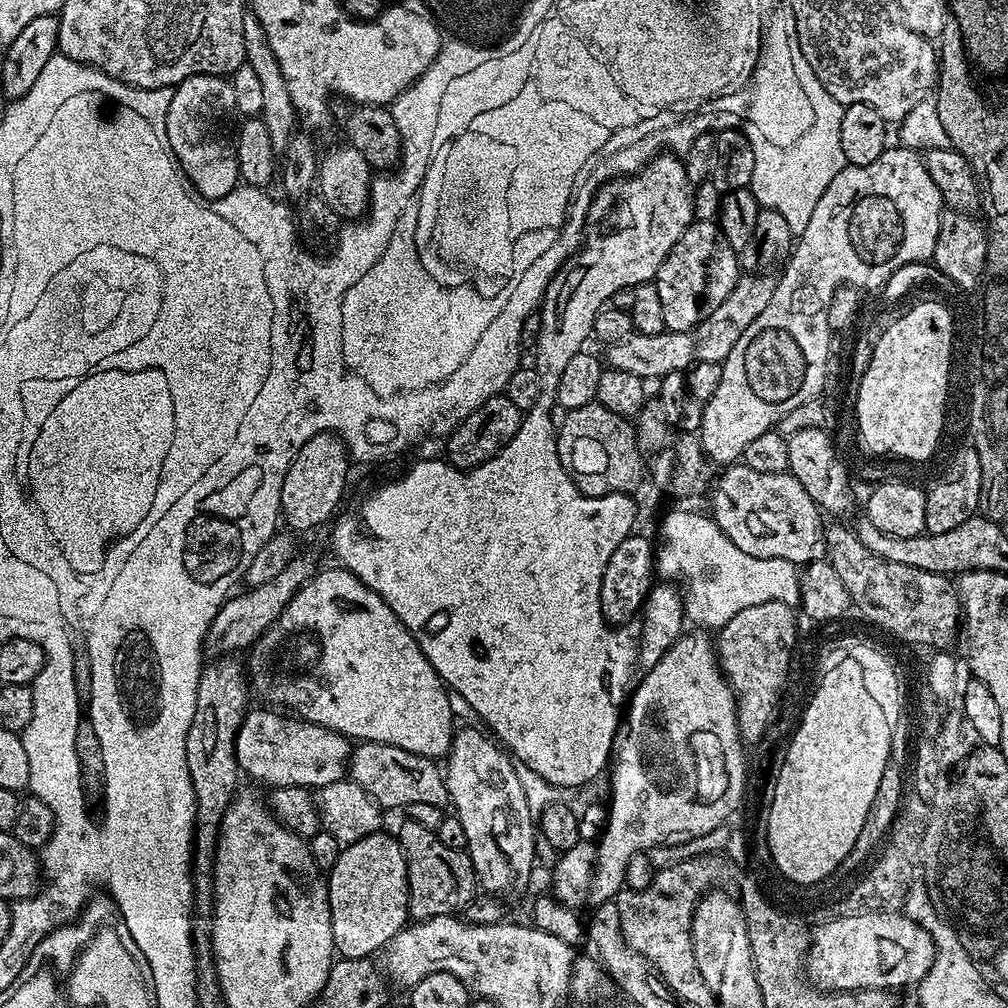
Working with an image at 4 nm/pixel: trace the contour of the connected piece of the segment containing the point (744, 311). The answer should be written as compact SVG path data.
M768 274L741 275L734 290L730 290L726 302L722 302L722 306L718 306L714 314L707 316L691 332L669 332L667 330L658 334L636 332L624 338L622 342L607 345L607 367L626 370L626 374L638 374L645 382L652 382L666 374L687 373L695 363L720 364L728 357L730 350L734 350L734 342L738 342L738 338L746 334L746 326L750 326L750 322L754 322L754 318L758 318L758 314L766 310L774 287L773 277L770 277L771 275Z

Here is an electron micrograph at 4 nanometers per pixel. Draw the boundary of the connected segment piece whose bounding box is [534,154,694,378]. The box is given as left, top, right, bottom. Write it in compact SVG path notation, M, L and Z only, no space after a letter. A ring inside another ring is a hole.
M659 154L643 168L629 175L615 177L598 188L590 202L588 216L584 219L580 248L554 274L538 309L541 332L534 349L534 367L540 377L555 378L562 374L562 370L566 370L570 358L574 358L574 354L578 354L587 345L584 343L590 340L598 310L609 303L616 290L655 281L674 242L678 242L678 238L682 238L685 230L694 223L693 191L693 185L686 178L683 159L675 154Z

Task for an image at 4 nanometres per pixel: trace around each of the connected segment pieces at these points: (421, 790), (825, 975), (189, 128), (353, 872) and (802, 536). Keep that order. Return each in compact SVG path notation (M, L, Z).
M369 740L357 743L350 759L350 778L370 794L370 798L381 809L400 808L406 810L414 802L430 802L430 806L443 809L449 803L448 782L435 759L431 756L410 754L402 746L390 746Z
M883 911L868 914L858 914L856 917L838 918L834 922L827 922L825 925L819 925L814 932L814 943L809 947L808 958L806 961L806 972L809 977L819 987L829 992L858 992L861 990L901 990L907 984L912 986L919 985L921 980L926 978L926 974L930 970L930 966L936 957L936 943L932 941L932 935L926 930L922 930L922 926L918 926L910 919L909 916L901 914L899 911Z
M192 76L172 88L166 111L165 138L186 178L204 200L226 197L241 183L238 158L231 139L224 137L224 119L236 112L234 86L223 76Z
M381 830L362 838L358 842L341 847L338 862L327 873L330 920L334 930L334 946L345 960L363 960L375 957L375 952L387 949L390 941L409 923L408 871L404 851L400 849L395 835L387 836Z
M742 462L725 467L721 472L724 473L721 476L719 473L710 492L710 515L722 534L730 538L730 542L734 542L738 550L754 558L782 558L797 566L803 565L805 561L819 560L825 555L826 528L823 523L820 525L821 509L817 508L814 498L810 498L810 494L802 490L802 482L798 482L798 478L794 478L791 472L758 474L758 470L750 470Z

